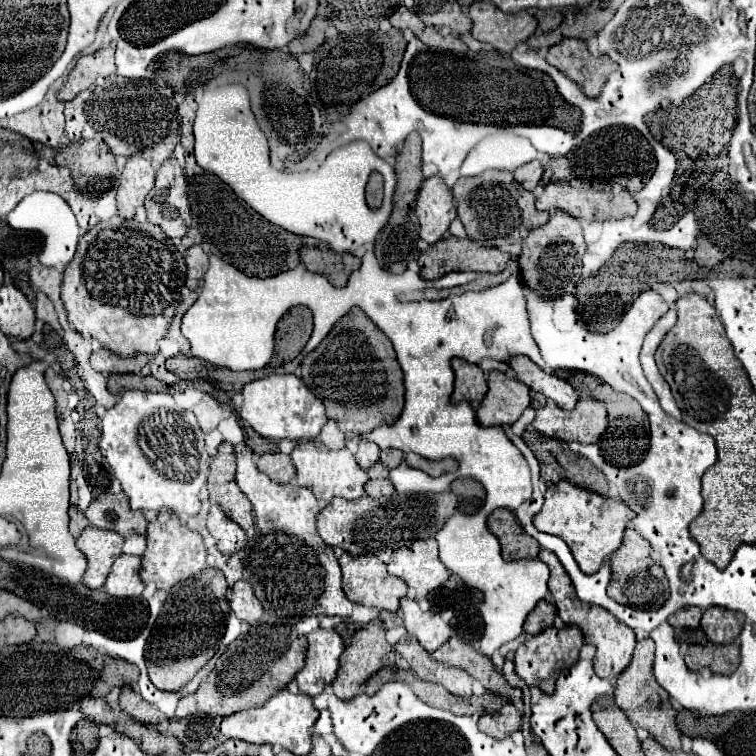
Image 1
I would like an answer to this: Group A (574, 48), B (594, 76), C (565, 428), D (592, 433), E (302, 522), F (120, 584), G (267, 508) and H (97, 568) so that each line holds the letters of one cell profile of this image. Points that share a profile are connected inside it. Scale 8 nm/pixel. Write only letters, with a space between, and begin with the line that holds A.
A B
C D
E G
F
H

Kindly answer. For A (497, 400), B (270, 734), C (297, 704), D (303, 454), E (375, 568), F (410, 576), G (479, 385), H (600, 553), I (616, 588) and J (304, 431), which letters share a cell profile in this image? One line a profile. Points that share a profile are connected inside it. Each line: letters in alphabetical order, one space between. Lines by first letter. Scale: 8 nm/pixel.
A
B C
D
E
F
G
H
I
J

